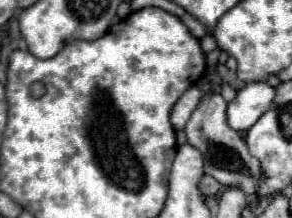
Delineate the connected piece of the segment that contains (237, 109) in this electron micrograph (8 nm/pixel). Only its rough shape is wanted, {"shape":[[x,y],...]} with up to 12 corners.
{"shape":[[265,83],[245,85],[227,105],[229,125],[251,129],[275,99]]}

